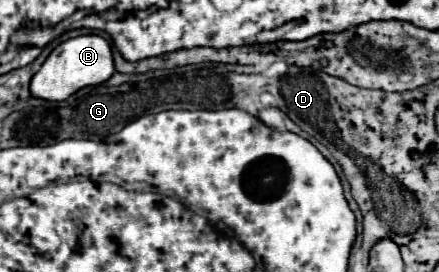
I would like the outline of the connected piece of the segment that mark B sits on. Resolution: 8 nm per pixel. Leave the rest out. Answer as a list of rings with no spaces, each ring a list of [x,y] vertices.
[[[97,34],[75,36],[75,38],[59,44],[47,56],[43,66],[31,80],[31,94],[35,98],[43,98],[43,100],[65,100],[79,88],[101,84],[101,82],[109,80],[113,72],[115,72],[115,66],[113,66],[111,46],[105,38],[101,38]]]

